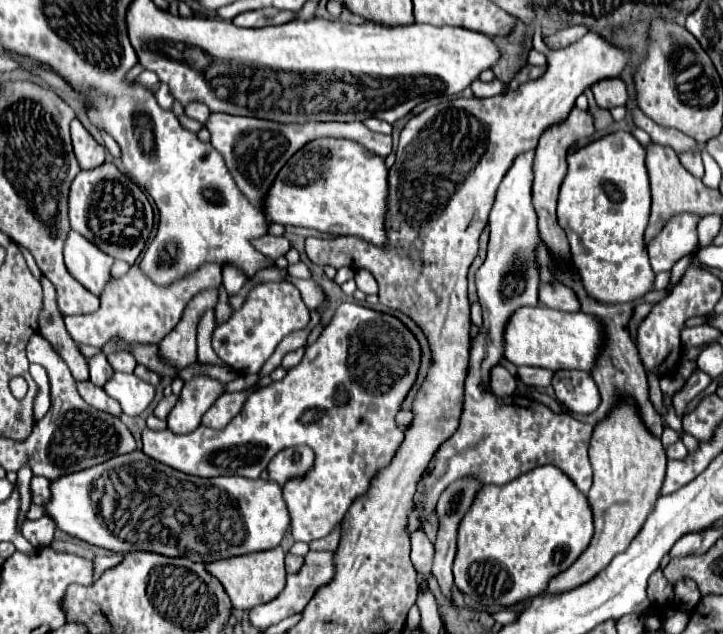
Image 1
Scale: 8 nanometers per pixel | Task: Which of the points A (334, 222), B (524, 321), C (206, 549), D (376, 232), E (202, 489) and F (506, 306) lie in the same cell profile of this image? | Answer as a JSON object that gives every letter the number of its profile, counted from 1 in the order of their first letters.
{"A":1,"B":2,"C":3,"D":1,"E":3,"F":4}

